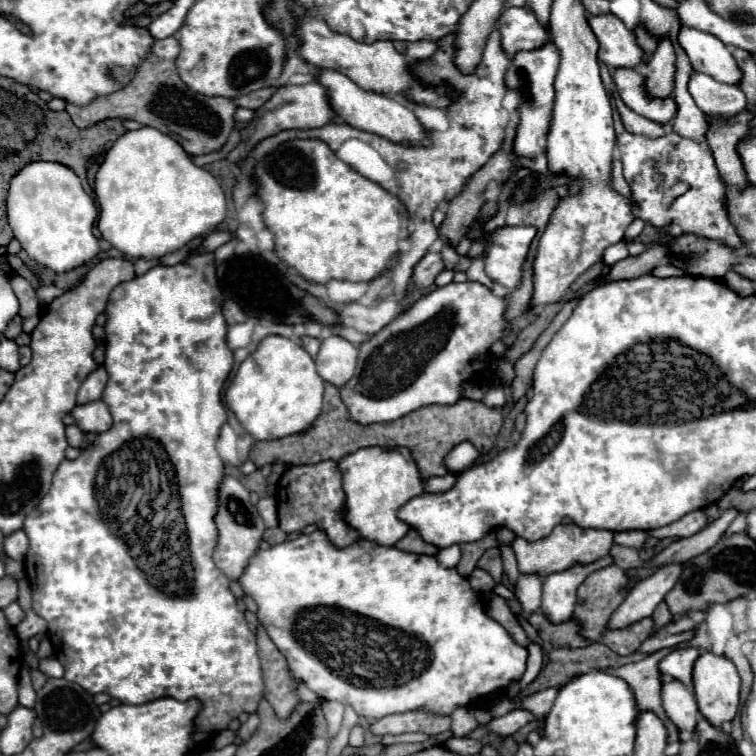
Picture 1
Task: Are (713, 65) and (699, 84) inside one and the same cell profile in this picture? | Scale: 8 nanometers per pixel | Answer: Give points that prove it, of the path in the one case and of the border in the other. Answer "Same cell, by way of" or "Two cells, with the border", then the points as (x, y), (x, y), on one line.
Two cells, with the border (693, 72), (701, 72), (704, 74), (708, 74), (708, 76), (711, 76), (712, 78), (714, 78), (714, 80), (723, 82), (724, 84), (739, 85)

